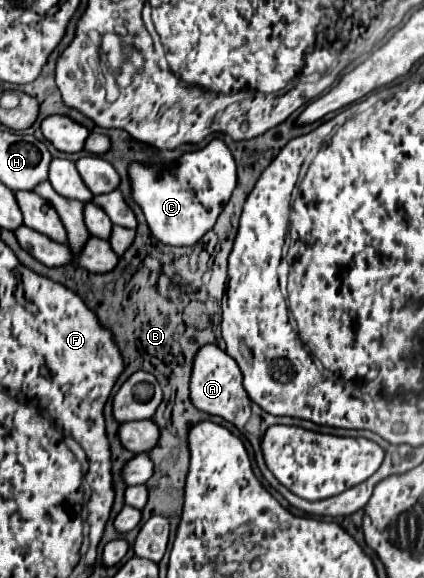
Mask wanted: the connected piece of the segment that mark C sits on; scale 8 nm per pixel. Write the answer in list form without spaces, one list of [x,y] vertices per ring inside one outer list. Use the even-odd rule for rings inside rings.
[[[213,138],[201,150],[183,152],[181,158],[175,160],[175,166],[169,166],[169,168],[165,168],[161,164],[131,162],[127,166],[127,174],[129,174],[131,196],[139,204],[139,208],[143,210],[149,230],[155,234],[153,238],[157,238],[169,246],[193,246],[197,240],[201,240],[203,234],[215,226],[217,216],[221,214],[223,206],[227,204],[227,200],[229,200],[229,196],[237,184],[235,158],[221,138]]]

